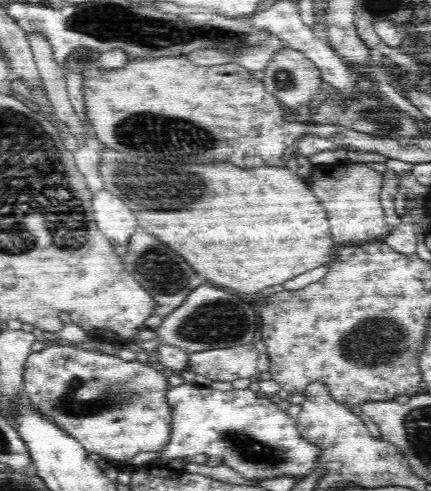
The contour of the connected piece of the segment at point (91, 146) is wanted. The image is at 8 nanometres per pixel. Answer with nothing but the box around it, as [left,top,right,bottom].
[74,135,105,193]

